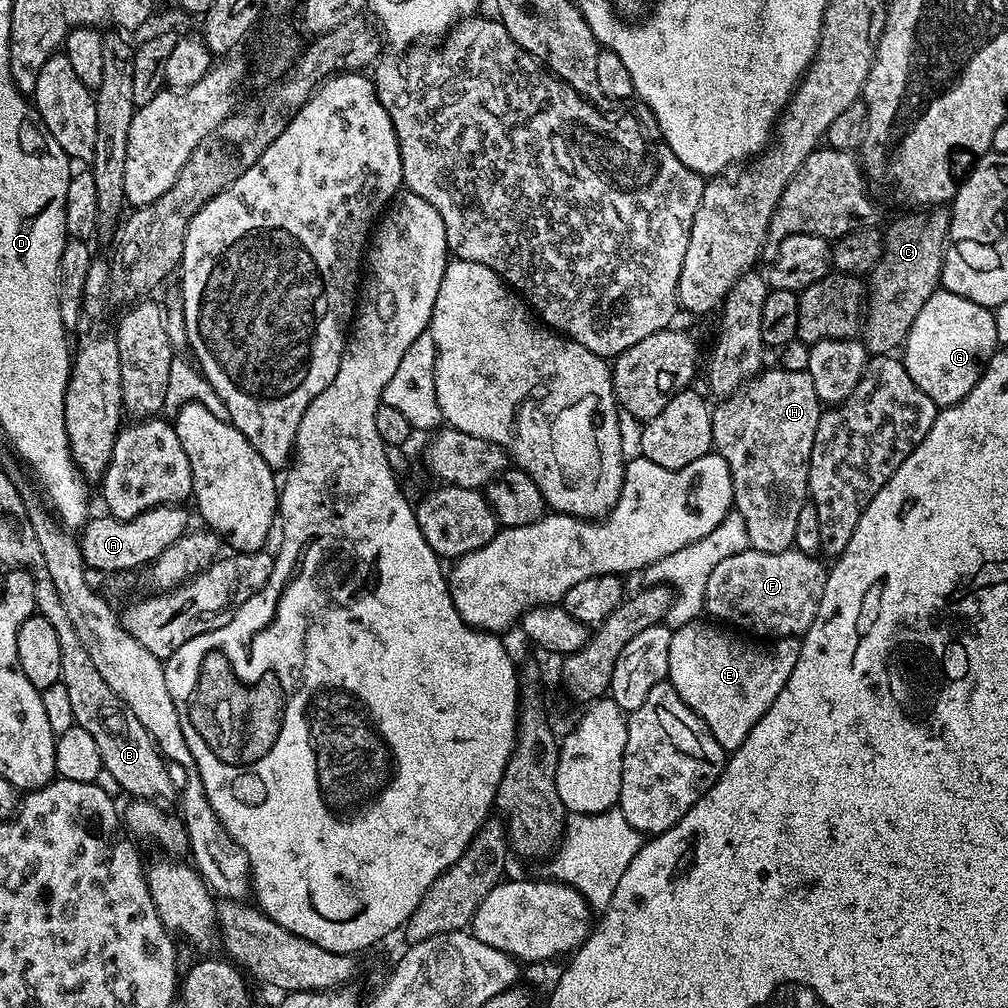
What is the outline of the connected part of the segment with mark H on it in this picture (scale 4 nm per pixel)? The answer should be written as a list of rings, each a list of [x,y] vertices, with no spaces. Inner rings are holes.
[[[776,366],[776,368],[772,369],[770,368],[771,367],[767,370],[761,371],[760,375],[752,377],[745,387],[737,388],[731,396],[723,397],[723,399],[717,403],[720,405],[715,405],[715,407],[712,408],[712,446],[719,456],[726,458],[726,462],[732,471],[732,484],[736,487],[734,508],[735,511],[742,514],[742,518],[746,522],[746,532],[748,534],[749,545],[757,548],[759,552],[765,552],[766,554],[779,554],[780,552],[785,552],[786,549],[793,547],[794,530],[798,523],[798,513],[802,511],[802,506],[809,503],[810,500],[808,495],[810,454],[814,450],[814,434],[818,430],[822,405],[818,398],[818,390],[814,390],[814,378],[810,378],[808,371],[795,372],[794,370],[788,370],[783,366]]]

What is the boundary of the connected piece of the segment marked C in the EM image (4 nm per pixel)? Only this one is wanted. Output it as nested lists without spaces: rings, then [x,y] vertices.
[[[924,206],[900,216],[884,232],[884,253],[866,280],[866,311],[862,339],[872,356],[887,356],[903,349],[914,318],[926,306],[926,298],[941,287],[944,249],[952,213],[944,206]]]

